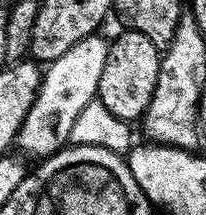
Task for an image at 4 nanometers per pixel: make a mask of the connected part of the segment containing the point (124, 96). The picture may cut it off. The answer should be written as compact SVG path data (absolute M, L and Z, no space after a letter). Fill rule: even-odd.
M132 30L122 31L122 36L110 43L107 62L99 78L96 99L100 100L115 118L126 122L140 121L153 101L156 79L159 78L162 53L143 34Z

